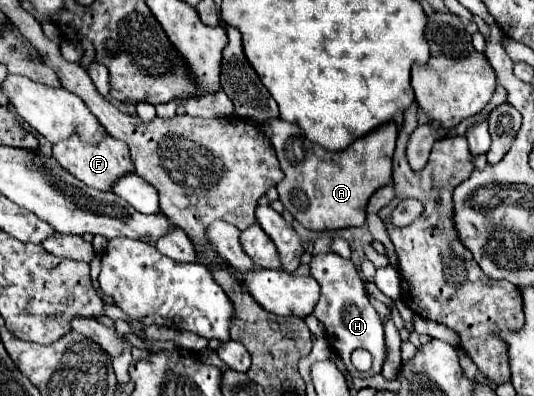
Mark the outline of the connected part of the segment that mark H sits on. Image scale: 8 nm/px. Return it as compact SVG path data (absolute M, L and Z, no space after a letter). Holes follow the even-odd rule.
M318 254L310 262L310 276L320 284L320 300L314 308L314 316L326 326L326 338L330 340L330 346L336 348L342 362L346 364L348 372L354 378L370 378L380 374L382 364L386 362L388 350L386 350L386 338L384 338L384 324L372 304L368 302L368 294L364 290L364 282L358 276L356 266L350 260L340 258L338 254ZM336 344L336 346L334 346ZM356 348L364 348L372 354L374 364L368 372L358 372L352 362L350 354Z

